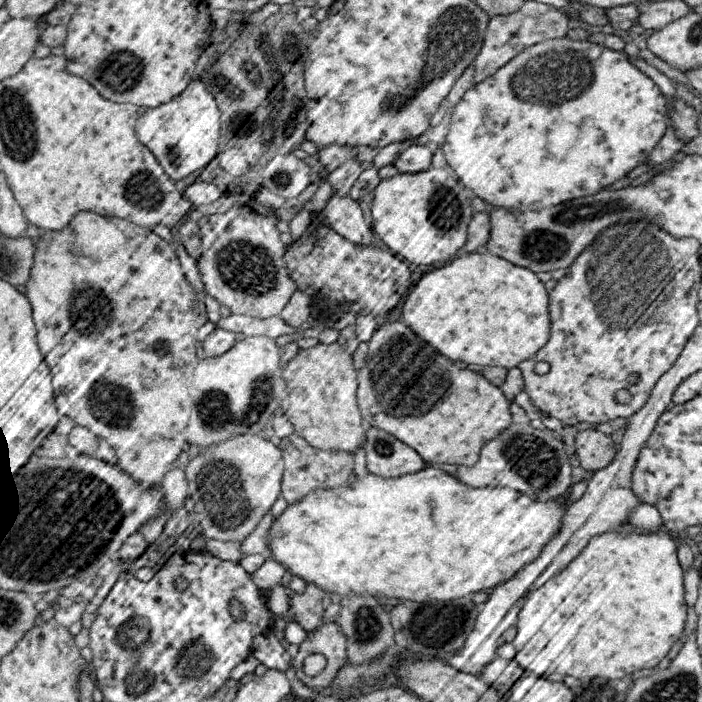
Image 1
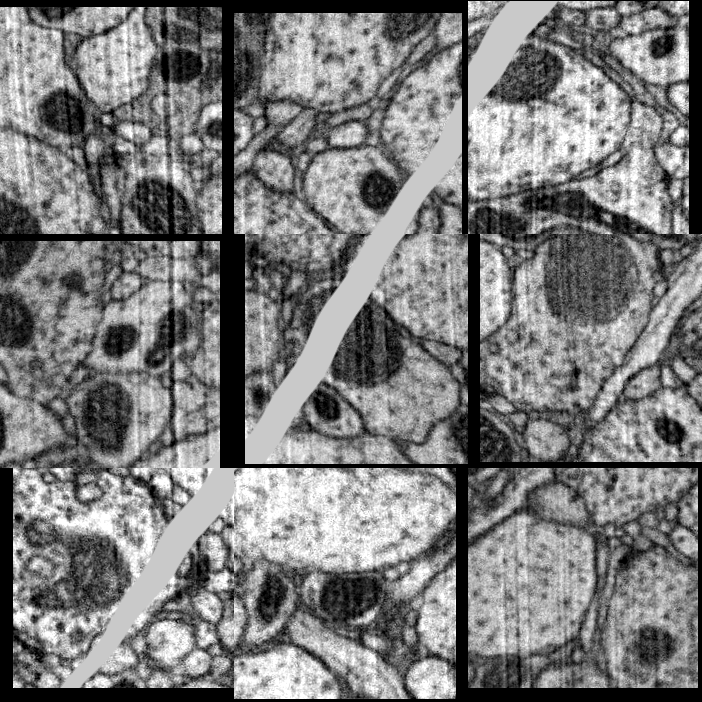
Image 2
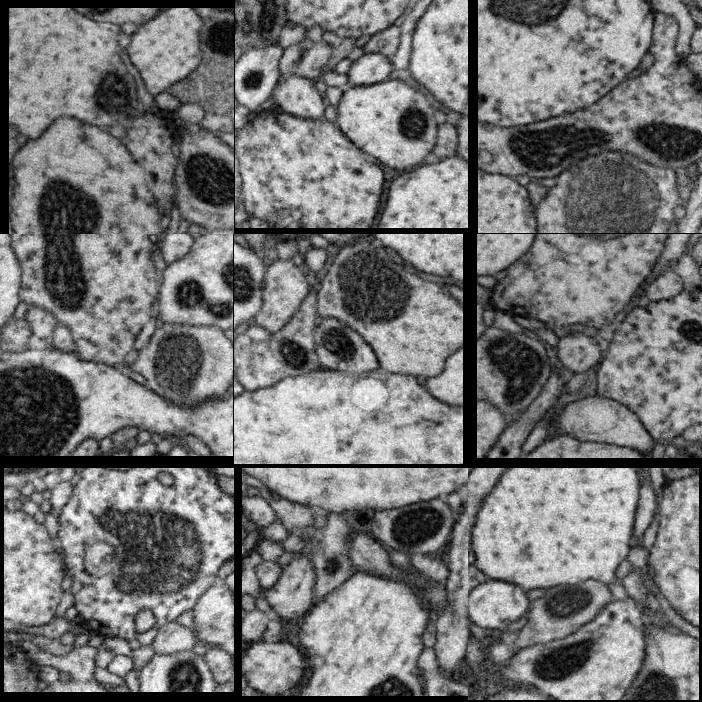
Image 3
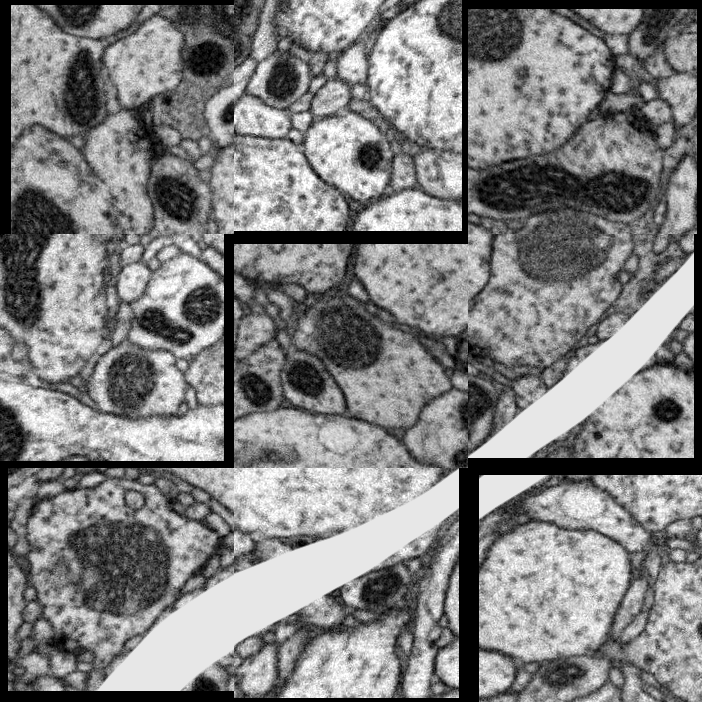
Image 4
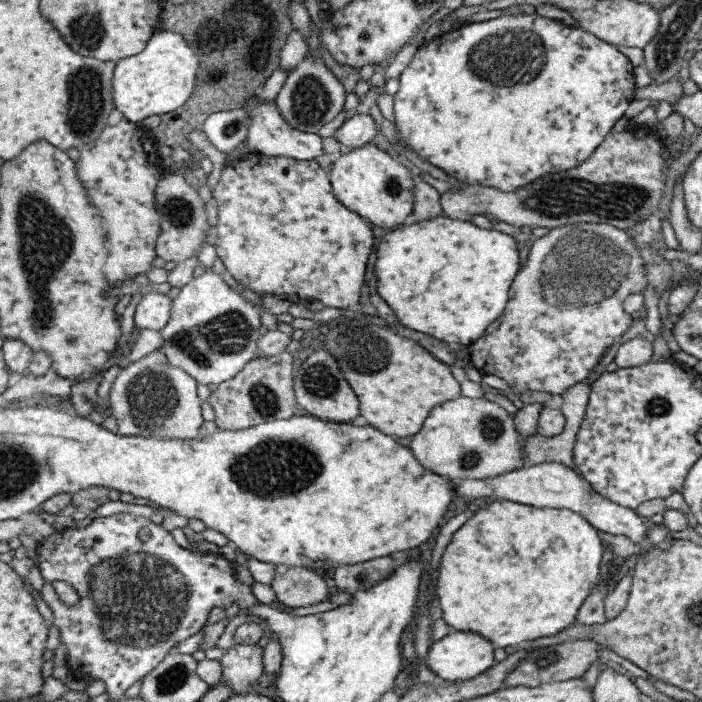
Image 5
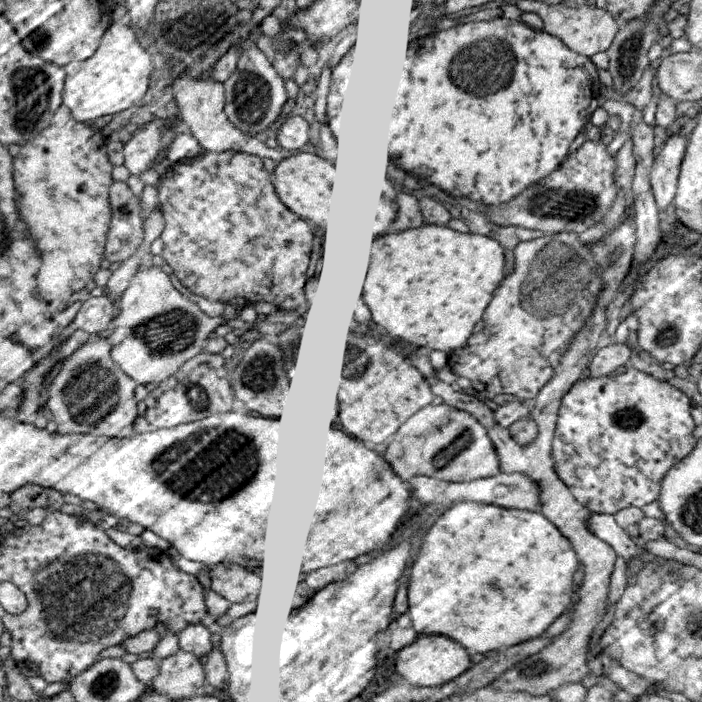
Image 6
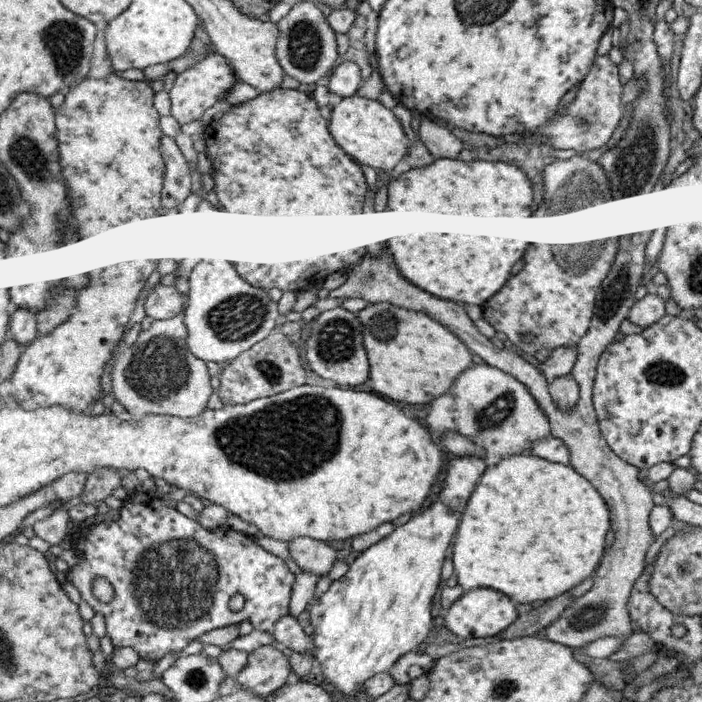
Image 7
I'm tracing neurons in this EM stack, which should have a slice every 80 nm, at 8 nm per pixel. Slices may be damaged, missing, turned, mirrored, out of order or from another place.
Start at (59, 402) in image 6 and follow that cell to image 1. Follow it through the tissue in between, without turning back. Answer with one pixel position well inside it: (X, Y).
(232, 484)

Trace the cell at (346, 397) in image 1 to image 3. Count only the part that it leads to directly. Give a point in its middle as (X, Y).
(285, 287)

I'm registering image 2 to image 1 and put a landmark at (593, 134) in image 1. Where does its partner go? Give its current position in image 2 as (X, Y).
(550, 128)

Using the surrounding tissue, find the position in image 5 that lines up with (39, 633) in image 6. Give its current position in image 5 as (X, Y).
(101, 635)

